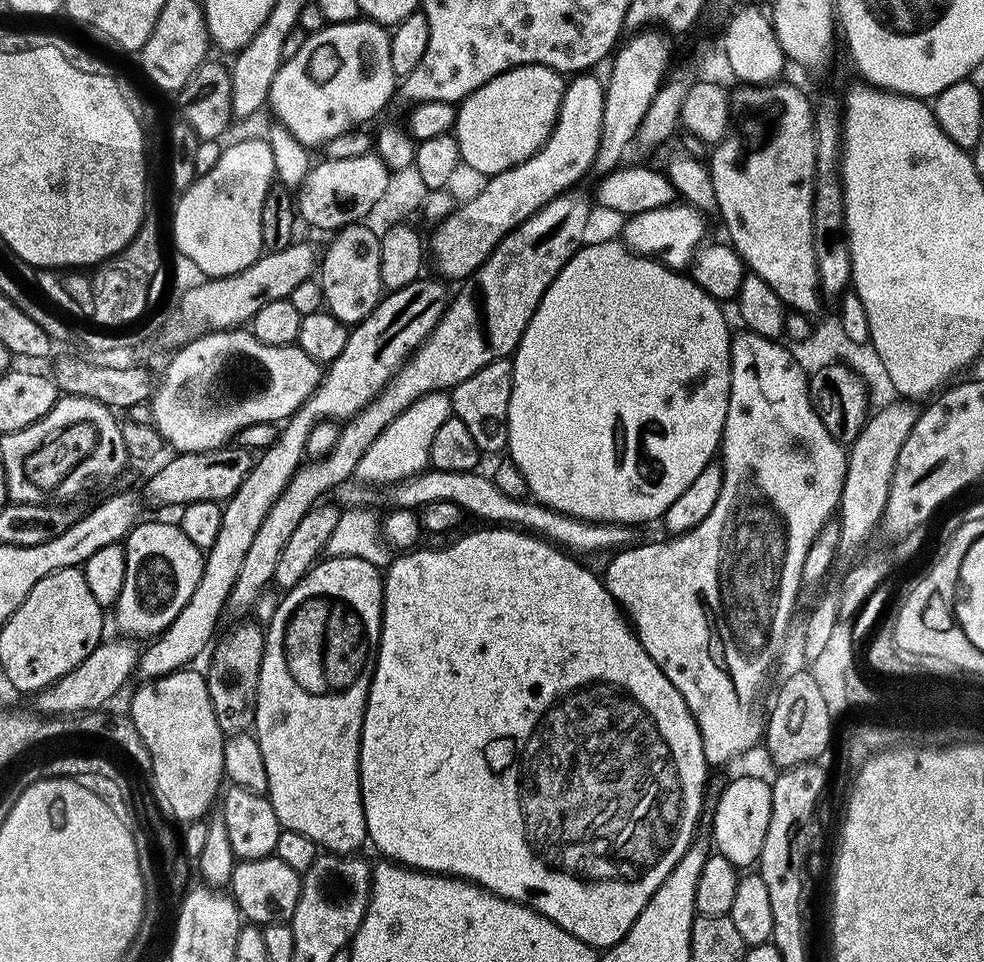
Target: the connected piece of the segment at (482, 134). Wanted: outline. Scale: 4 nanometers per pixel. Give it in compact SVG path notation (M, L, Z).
M547 63L523 64L520 68L511 68L508 72L495 76L490 82L474 90L466 99L459 101L454 135L463 167L473 168L474 171L481 172L484 178L491 178L533 156L548 140L548 135L556 125L565 87L565 77L549 68Z

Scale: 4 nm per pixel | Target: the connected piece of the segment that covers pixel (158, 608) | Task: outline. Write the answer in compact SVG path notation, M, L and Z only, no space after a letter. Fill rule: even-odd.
M160 520L144 523L137 523L123 541L126 582L122 582L122 594L118 594L114 605L116 624L128 638L155 638L168 629L174 618L182 614L186 602L190 602L190 594L194 594L204 573L202 550L181 528Z

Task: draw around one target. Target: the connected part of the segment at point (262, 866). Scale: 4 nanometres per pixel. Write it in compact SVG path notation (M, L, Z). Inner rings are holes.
M274 854L261 860L241 860L232 871L227 887L232 901L247 923L257 926L265 924L287 924L294 910L298 910L301 873L295 872L282 858ZM232 888L232 889L231 889Z

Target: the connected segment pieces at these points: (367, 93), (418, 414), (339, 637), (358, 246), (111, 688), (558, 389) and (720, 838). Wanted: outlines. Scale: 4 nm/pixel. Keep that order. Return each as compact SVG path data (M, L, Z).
M367 18L348 23L331 23L325 25L322 31L311 33L302 49L284 61L275 75L268 95L269 109L272 108L275 114L273 117L307 148L323 147L339 134L361 127L389 102L394 86L398 84L390 61L391 40L391 33L383 25Z
M431 392L418 402L414 402L374 442L370 442L370 448L366 454L362 454L362 462L358 462L355 479L368 484L385 484L391 486L399 484L400 481L416 476L419 472L425 471L429 467L428 455L430 454L430 442L434 442L434 433L442 427L442 422L446 422L452 415L452 402L445 393Z
M334 557L321 559L308 569L308 573L292 588L287 589L279 597L279 604L274 610L274 618L266 625L264 633L264 657L262 658L262 674L258 678L258 706L256 707L256 723L254 735L262 750L262 762L266 762L266 782L268 783L268 801L274 806L274 814L278 814L281 829L289 828L298 834L306 834L325 853L356 854L368 840L366 830L366 814L362 806L360 793L360 739L362 738L362 722L368 701L368 691L372 675L376 669L376 655L380 649L380 627L384 613L384 581L377 565L366 562L362 558Z
M364 222L346 225L333 235L328 249L318 260L318 279L322 286L326 311L338 322L355 326L361 324L377 306L385 291L382 282L382 250L380 237Z
M128 638L120 640L105 639L95 650L86 657L70 674L58 678L41 692L35 693L35 711L42 716L75 716L86 712L95 712L105 707L107 700L112 700L120 692L120 687L127 682L138 668L141 649L135 648L133 641Z
M619 239L604 240L601 244L585 243L583 248L579 248L570 258L570 262L566 262L566 266L562 266L562 270L558 274L558 278L554 278L554 282L546 290L546 294L542 298L542 302L538 306L538 310L534 310L534 318L530 318L530 322L526 326L526 330L520 339L520 345L516 347L512 361L512 389L510 390L510 410L508 411L508 446L507 455L518 466L518 470L522 470L522 478L526 478L529 493L539 503L550 506L559 512L565 512L571 516L577 516L583 520L594 520L598 524L626 524L629 526L641 526L647 520L659 521L666 510L670 510L670 506L674 506L674 501L686 491L686 486L690 486L690 482L694 482L694 478L698 478L698 474L702 474L702 470L707 464L713 463L714 457L717 455L720 439L724 433L724 423L726 422L726 414L728 413L728 403L730 402L730 346L732 345L733 333L730 331L726 318L722 318L722 310L718 301L710 294L706 294L706 290L702 290L687 275L681 274L679 271L673 270L660 263L658 260L649 260L646 256L637 256L636 253L624 247Z
M736 776L724 789L720 792L720 797L716 800L716 809L712 812L712 840L716 843L715 851L722 858L726 858L730 863L733 864L737 870L748 870L753 867L759 861L760 855L762 854L762 842L766 842L766 829L770 826L770 810L772 809L772 785L766 779L763 780L760 776Z

